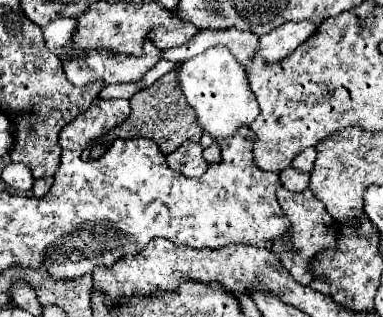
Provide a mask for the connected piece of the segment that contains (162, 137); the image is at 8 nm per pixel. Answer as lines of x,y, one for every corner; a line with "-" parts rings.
176,69
166,73
164,77
160,77
150,87
132,95
130,107
132,107
130,117
104,135
104,142
107,144
105,151
108,150
116,137
148,137
158,143
158,147
164,155
168,155
168,153
176,151
182,143
200,141
200,137
202,137
202,127
198,125
194,111
186,103
184,95
176,83

